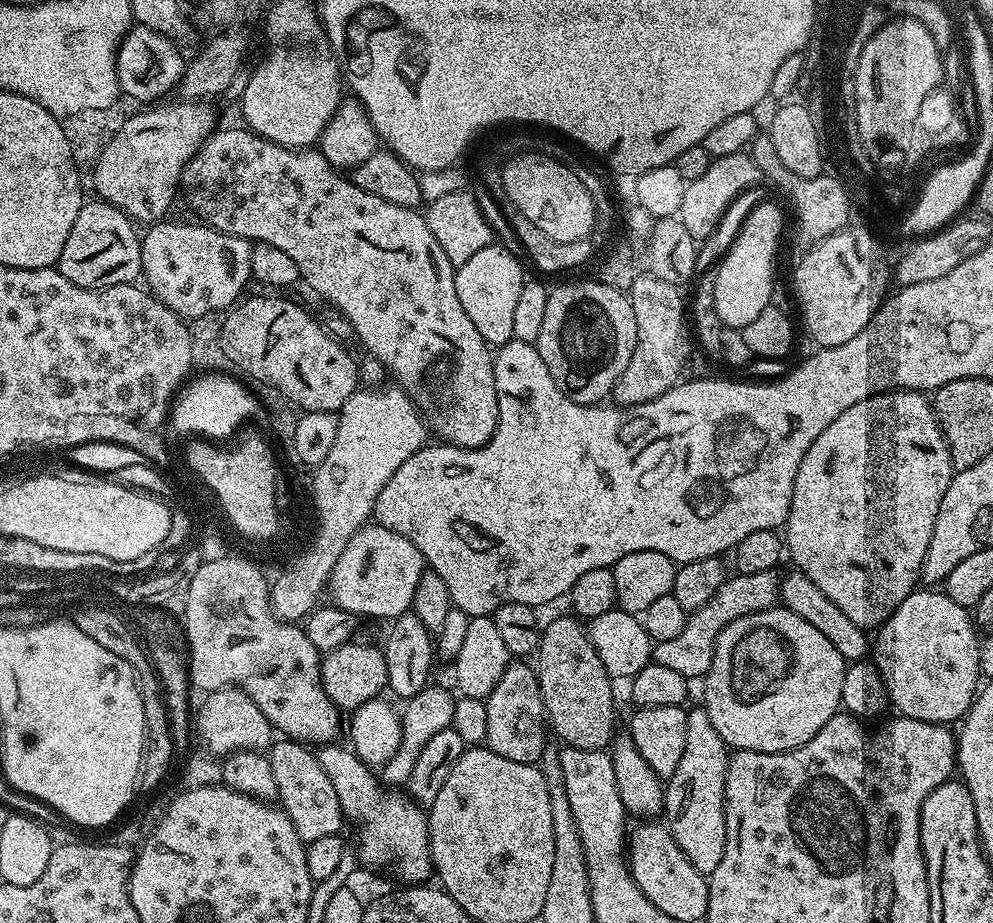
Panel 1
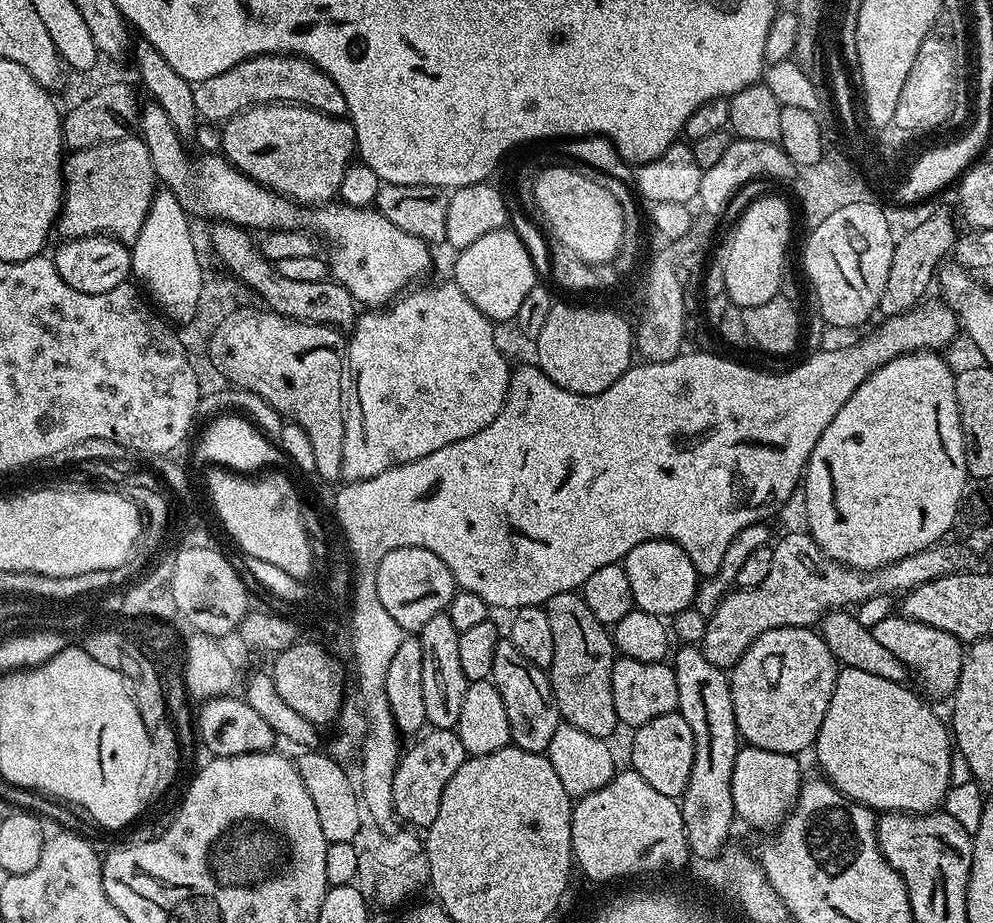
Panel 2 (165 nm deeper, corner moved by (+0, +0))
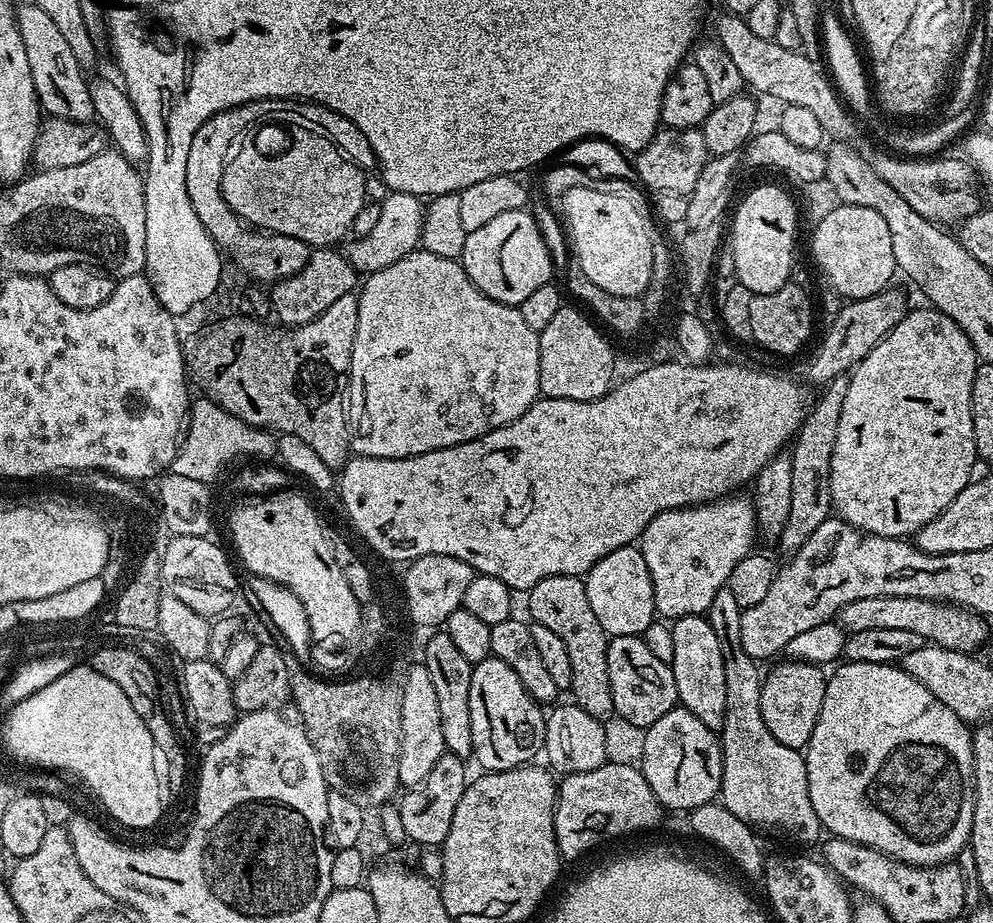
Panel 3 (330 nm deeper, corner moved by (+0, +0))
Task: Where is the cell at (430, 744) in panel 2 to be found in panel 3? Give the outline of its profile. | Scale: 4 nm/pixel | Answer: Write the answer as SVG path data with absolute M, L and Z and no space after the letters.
M445 751L442 758L438 758L438 763L430 770L424 781L417 788L409 788L399 797L398 809L402 818L402 825L409 841L416 844L436 844L443 845L446 834L450 834L450 822L454 819L454 810L458 807L458 802L462 799L462 794L470 783L470 775L466 769L465 761L459 760L453 752Z

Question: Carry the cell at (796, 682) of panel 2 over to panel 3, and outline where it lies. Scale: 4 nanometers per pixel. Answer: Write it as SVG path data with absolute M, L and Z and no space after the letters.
M785 659L772 673L763 677L761 686L762 718L770 733L784 746L807 749L810 734L814 734L814 722L818 722L818 710L822 710L822 698L826 694L826 672L823 667L807 664L804 660Z

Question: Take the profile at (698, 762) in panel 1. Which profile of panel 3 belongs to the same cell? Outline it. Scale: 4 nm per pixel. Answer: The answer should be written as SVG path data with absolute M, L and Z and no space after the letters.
M707 615L683 616L671 621L674 638L672 673L678 686L678 701L694 718L713 730L720 730L726 718L725 667L718 637L710 626Z

